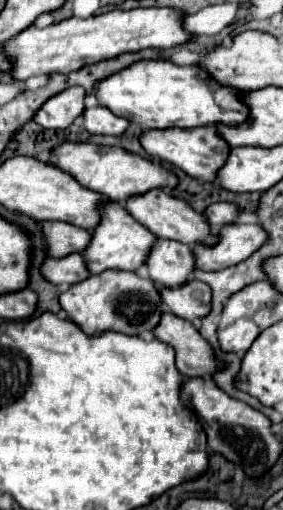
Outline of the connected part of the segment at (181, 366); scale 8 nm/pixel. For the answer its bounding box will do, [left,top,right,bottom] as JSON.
[152,312,218,376]

